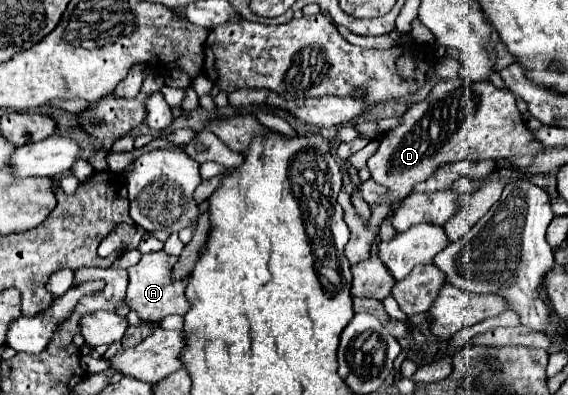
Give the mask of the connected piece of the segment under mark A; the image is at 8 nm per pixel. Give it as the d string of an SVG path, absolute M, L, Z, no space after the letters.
M156 251L156 253L148 253L142 255L142 259L128 269L130 273L130 283L128 283L128 293L126 293L126 303L130 305L130 309L138 311L142 321L162 321L168 313L186 313L186 309L190 305L186 305L186 297L184 297L184 289L186 289L186 281L172 281L170 277L170 269L174 265L176 257L168 255L166 251Z

